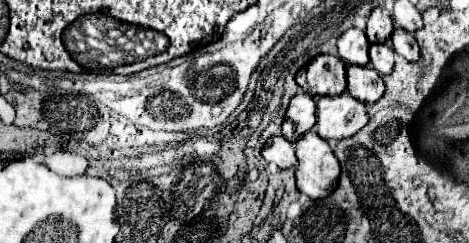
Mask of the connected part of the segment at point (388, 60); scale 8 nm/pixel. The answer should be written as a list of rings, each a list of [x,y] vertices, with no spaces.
[[[370,45],[370,63],[380,75],[388,75],[394,69],[394,49],[390,45]]]

